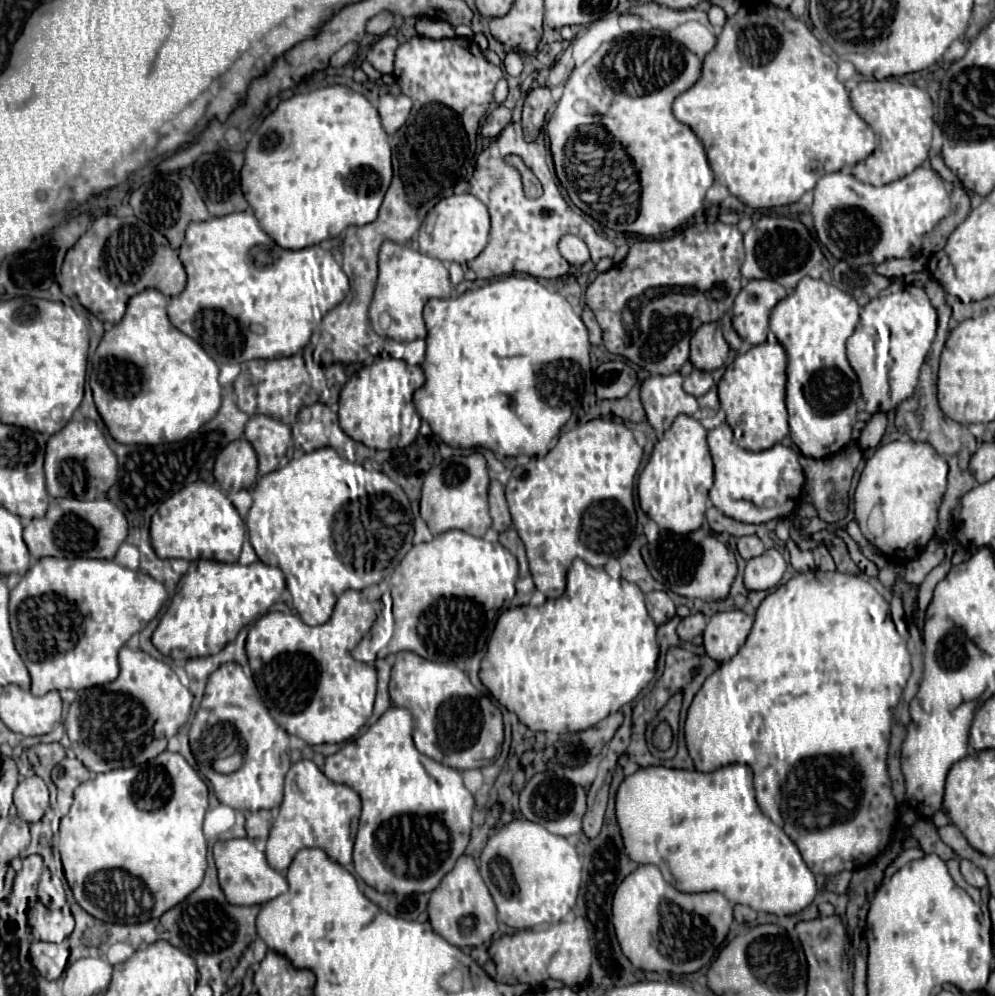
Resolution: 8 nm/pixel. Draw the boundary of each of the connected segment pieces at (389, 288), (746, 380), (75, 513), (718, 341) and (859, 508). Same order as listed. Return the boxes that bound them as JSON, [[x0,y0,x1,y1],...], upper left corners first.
[[368,242,530,357],[718,332,788,450],[24,498,128,560],[690,322,728,372],[854,440,948,560]]

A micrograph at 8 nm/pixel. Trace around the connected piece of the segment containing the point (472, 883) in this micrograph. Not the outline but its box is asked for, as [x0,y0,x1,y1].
[428,854,498,948]

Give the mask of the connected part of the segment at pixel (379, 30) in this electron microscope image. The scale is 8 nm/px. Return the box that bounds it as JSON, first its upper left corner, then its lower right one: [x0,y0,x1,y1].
[368,16,394,36]

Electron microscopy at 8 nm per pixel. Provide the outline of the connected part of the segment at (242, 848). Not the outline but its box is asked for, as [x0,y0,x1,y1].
[214,838,288,906]

